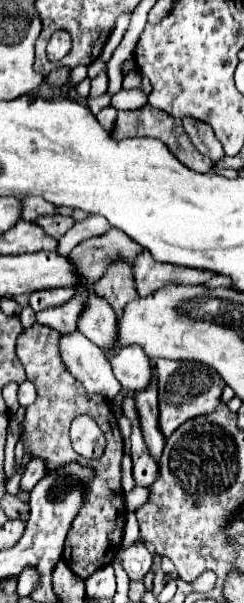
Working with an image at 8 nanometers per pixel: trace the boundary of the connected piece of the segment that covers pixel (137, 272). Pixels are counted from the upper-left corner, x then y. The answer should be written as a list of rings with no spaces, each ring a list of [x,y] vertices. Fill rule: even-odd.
[[[142,250],[134,258],[132,272],[134,272],[134,286],[138,288],[140,296],[148,296],[154,290],[168,286],[168,284],[202,284],[214,278],[212,272],[156,262],[146,250]]]

